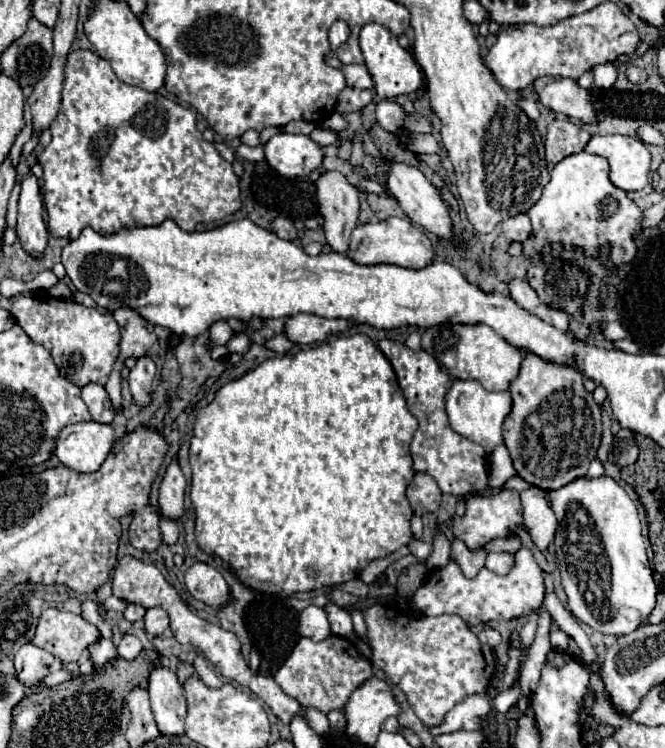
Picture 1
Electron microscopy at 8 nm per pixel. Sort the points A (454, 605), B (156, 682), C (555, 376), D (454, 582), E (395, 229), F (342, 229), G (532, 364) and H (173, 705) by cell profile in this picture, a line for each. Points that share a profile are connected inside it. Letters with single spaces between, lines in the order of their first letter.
A D
B H
C G
E
F

